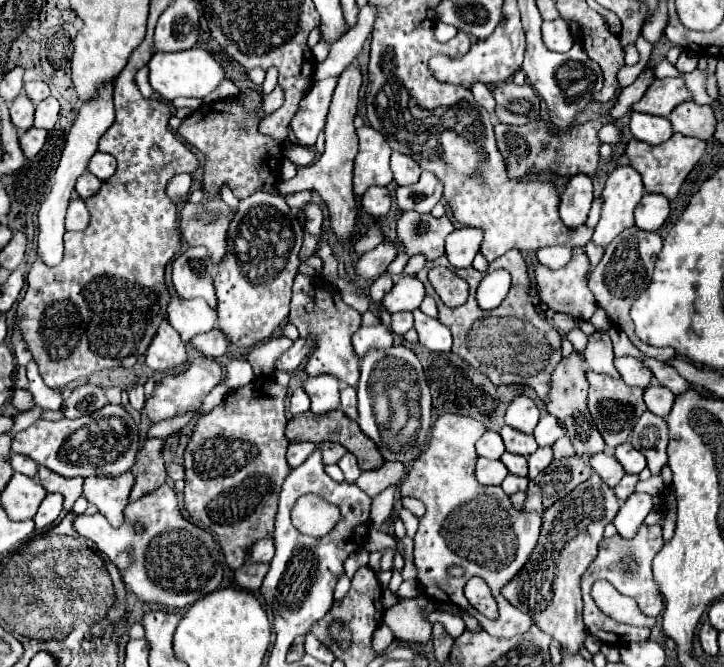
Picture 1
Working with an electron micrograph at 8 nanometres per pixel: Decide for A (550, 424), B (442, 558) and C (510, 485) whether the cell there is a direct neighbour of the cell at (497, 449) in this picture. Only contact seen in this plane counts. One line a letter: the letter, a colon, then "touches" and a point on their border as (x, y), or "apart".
A: apart
B: touches (476, 442)
C: apart

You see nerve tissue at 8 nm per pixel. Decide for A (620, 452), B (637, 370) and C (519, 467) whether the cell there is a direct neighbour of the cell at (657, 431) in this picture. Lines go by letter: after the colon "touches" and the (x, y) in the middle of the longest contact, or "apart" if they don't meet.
A: touches (638, 451)
B: apart
C: apart

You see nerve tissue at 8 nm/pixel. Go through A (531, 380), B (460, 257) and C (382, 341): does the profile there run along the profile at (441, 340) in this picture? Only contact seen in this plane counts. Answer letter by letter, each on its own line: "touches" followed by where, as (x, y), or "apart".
A: touches (449, 330)
B: apart
C: apart

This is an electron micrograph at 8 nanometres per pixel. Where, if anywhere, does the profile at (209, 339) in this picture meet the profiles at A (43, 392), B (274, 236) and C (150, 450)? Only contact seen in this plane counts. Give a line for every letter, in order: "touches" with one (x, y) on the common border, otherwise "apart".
A: apart
B: touches (225, 336)
C: apart

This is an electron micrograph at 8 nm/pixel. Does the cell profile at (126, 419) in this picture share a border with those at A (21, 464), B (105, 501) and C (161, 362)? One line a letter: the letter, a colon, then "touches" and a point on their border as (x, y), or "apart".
A: touches (27, 456)
B: touches (108, 476)
C: apart

